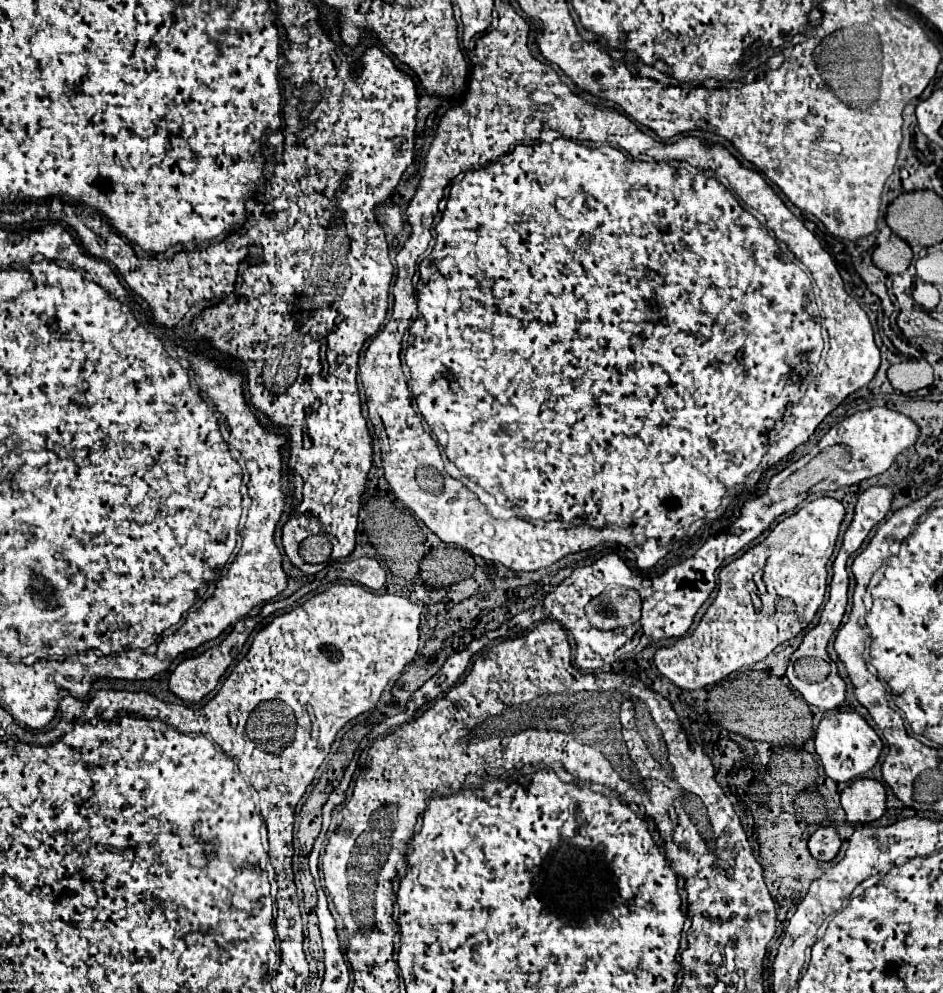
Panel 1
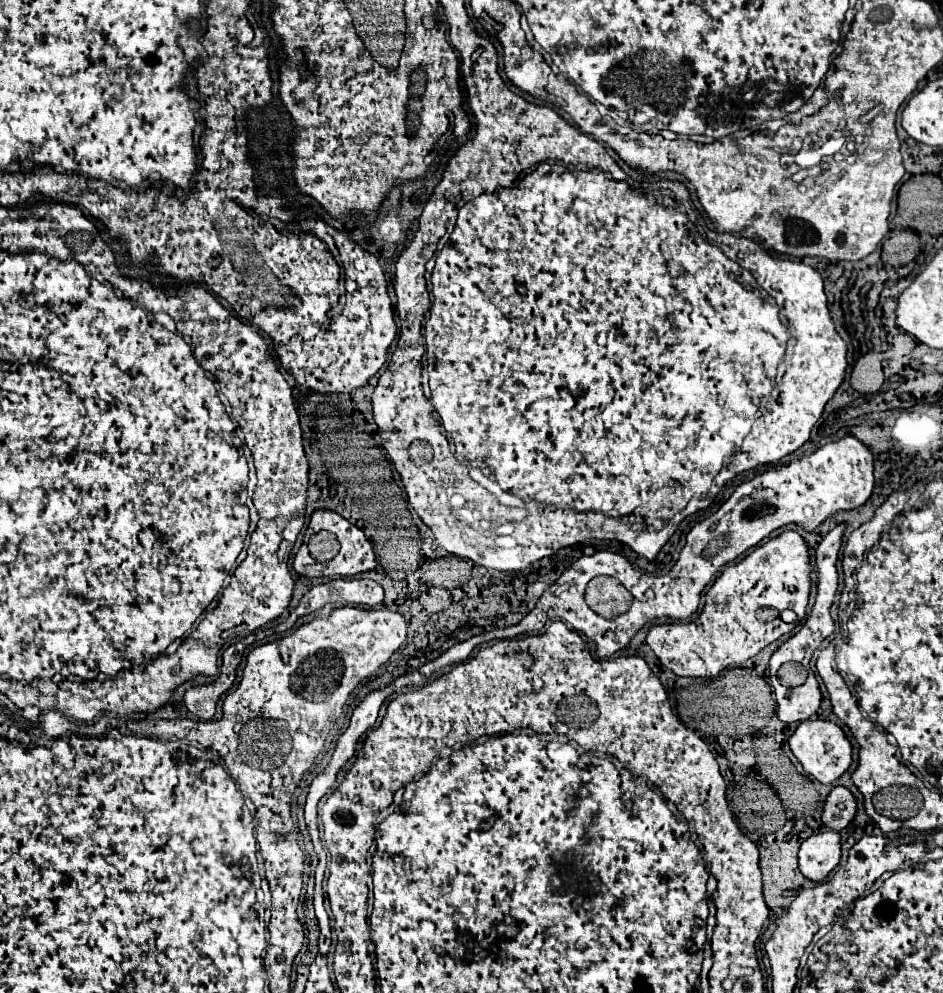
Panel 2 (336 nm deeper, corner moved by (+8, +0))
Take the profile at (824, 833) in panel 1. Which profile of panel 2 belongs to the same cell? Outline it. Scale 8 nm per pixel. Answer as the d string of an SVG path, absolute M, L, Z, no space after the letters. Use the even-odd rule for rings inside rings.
M833 830L809 836L799 850L799 870L805 878L821 882L841 860L839 834Z

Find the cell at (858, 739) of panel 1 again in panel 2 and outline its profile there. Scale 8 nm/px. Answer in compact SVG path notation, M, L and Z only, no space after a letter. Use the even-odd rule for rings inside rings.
M805 720L797 726L793 736L789 738L791 752L801 762L803 770L811 774L821 784L833 784L839 776L843 776L851 766L851 742L845 738L843 730L829 720Z

